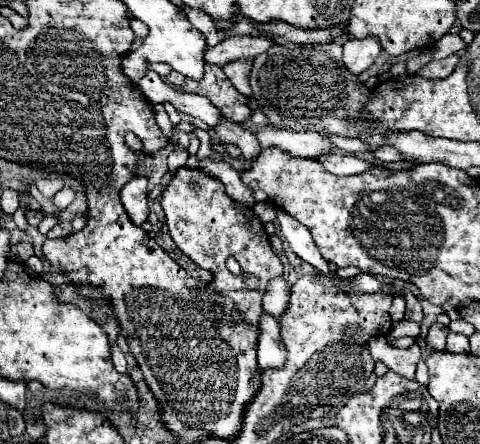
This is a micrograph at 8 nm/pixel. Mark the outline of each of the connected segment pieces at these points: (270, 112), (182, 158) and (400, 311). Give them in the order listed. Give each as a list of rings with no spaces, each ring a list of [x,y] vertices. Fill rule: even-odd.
[[[322,42],[322,44],[276,44],[270,50],[262,52],[260,56],[254,58],[252,62],[252,70],[250,70],[250,88],[254,92],[254,98],[260,106],[260,110],[266,114],[268,124],[278,126],[278,128],[292,128],[298,132],[326,132],[326,134],[336,134],[336,136],[344,136],[344,138],[356,138],[356,132],[360,132],[360,120],[356,120],[356,116],[360,116],[360,108],[364,108],[364,104],[368,102],[368,94],[372,92],[372,88],[364,82],[360,82],[358,76],[352,76],[352,72],[348,72],[348,68],[344,68],[344,64],[340,64],[342,60],[342,44],[338,42]]]
[[[176,144],[174,152],[168,156],[168,168],[170,168],[170,172],[174,174],[178,168],[182,168],[186,164],[186,158],[188,158],[188,152]]]
[[[394,294],[394,304],[392,304],[391,309],[389,310],[390,317],[392,321],[398,322],[404,318],[406,311],[406,302],[402,300],[398,294]]]

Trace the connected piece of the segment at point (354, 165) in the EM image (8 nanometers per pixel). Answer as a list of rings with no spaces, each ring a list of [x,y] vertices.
[[[334,152],[334,154],[328,154],[328,156],[322,156],[320,162],[324,164],[324,168],[336,176],[352,176],[352,174],[360,174],[364,170],[368,170],[372,164],[370,162],[364,162],[364,160],[358,160],[356,156],[352,154],[346,154],[346,152]]]

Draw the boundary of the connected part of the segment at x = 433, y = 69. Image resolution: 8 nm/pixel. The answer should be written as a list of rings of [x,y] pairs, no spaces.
[[[452,54],[448,58],[442,58],[442,60],[430,60],[418,74],[424,76],[424,78],[446,78],[448,74],[452,74],[454,66],[458,62],[458,54]]]

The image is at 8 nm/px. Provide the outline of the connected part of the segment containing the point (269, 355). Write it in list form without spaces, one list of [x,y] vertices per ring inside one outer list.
[[[264,314],[260,318],[260,336],[258,336],[258,366],[260,370],[280,368],[288,358],[288,350],[280,338],[280,324],[272,316]]]

